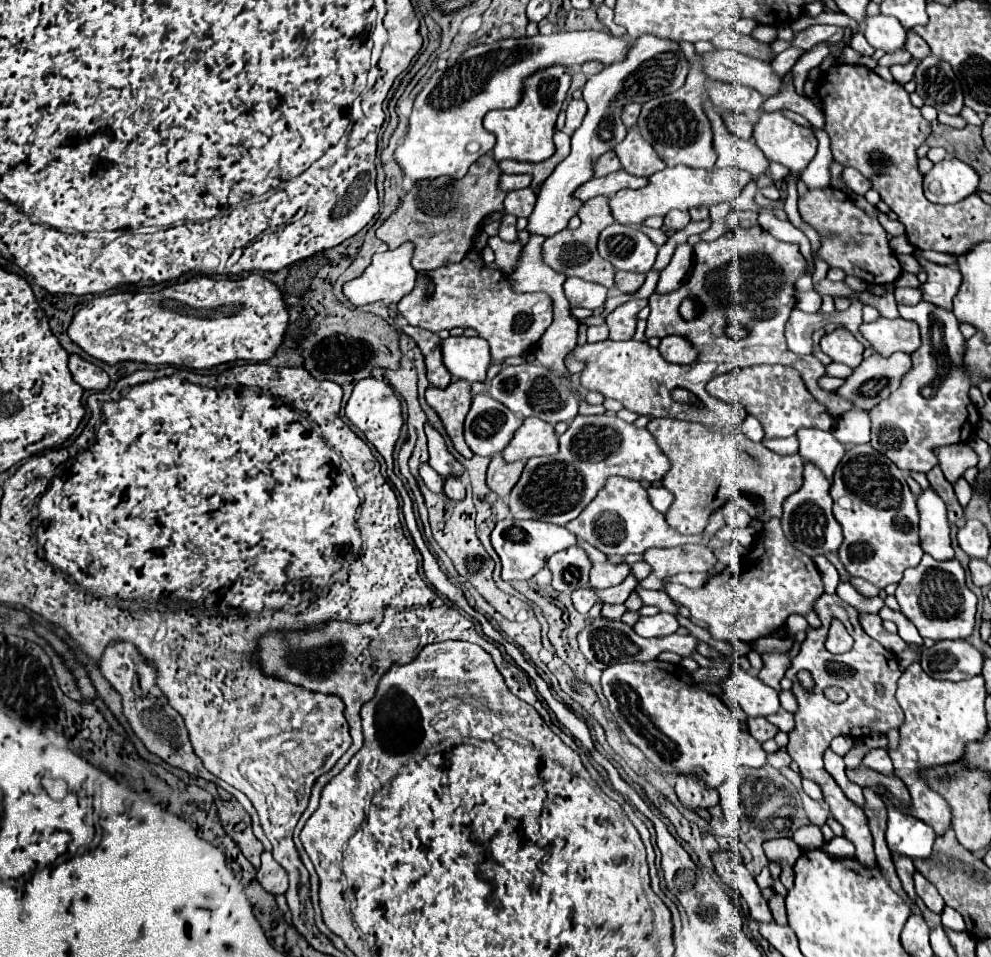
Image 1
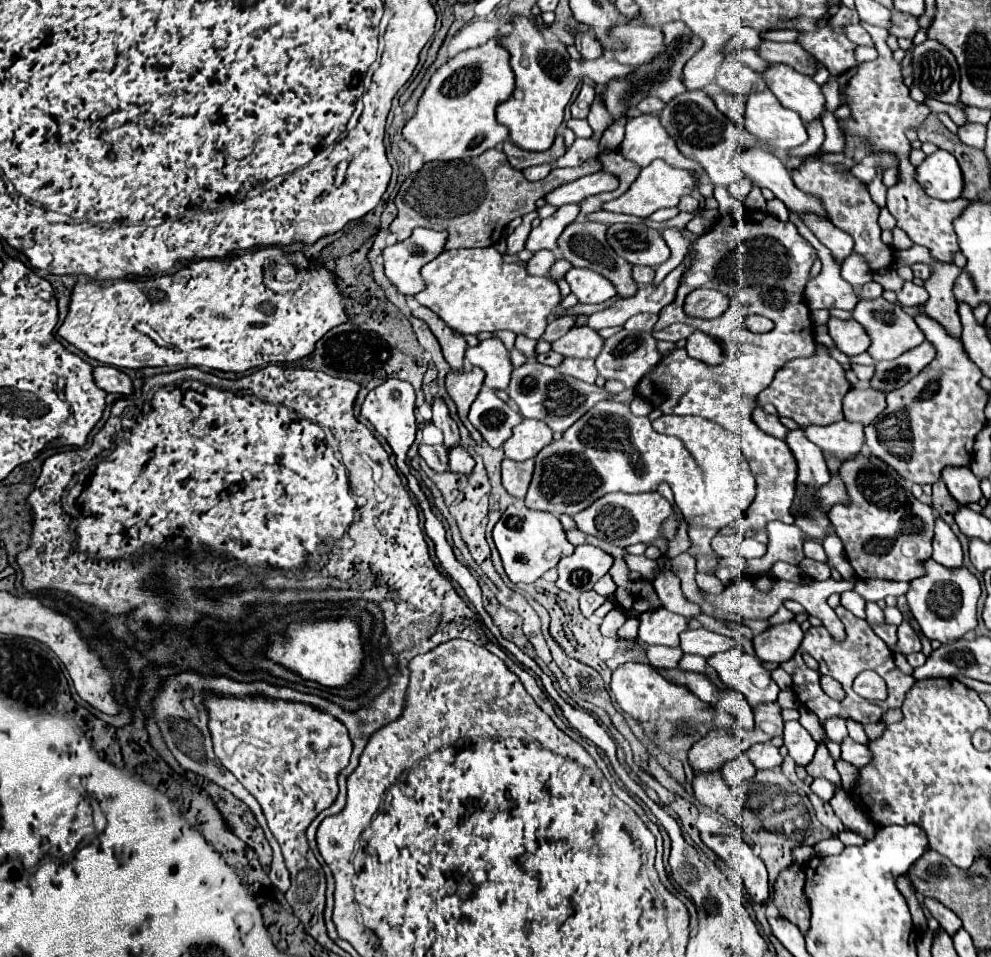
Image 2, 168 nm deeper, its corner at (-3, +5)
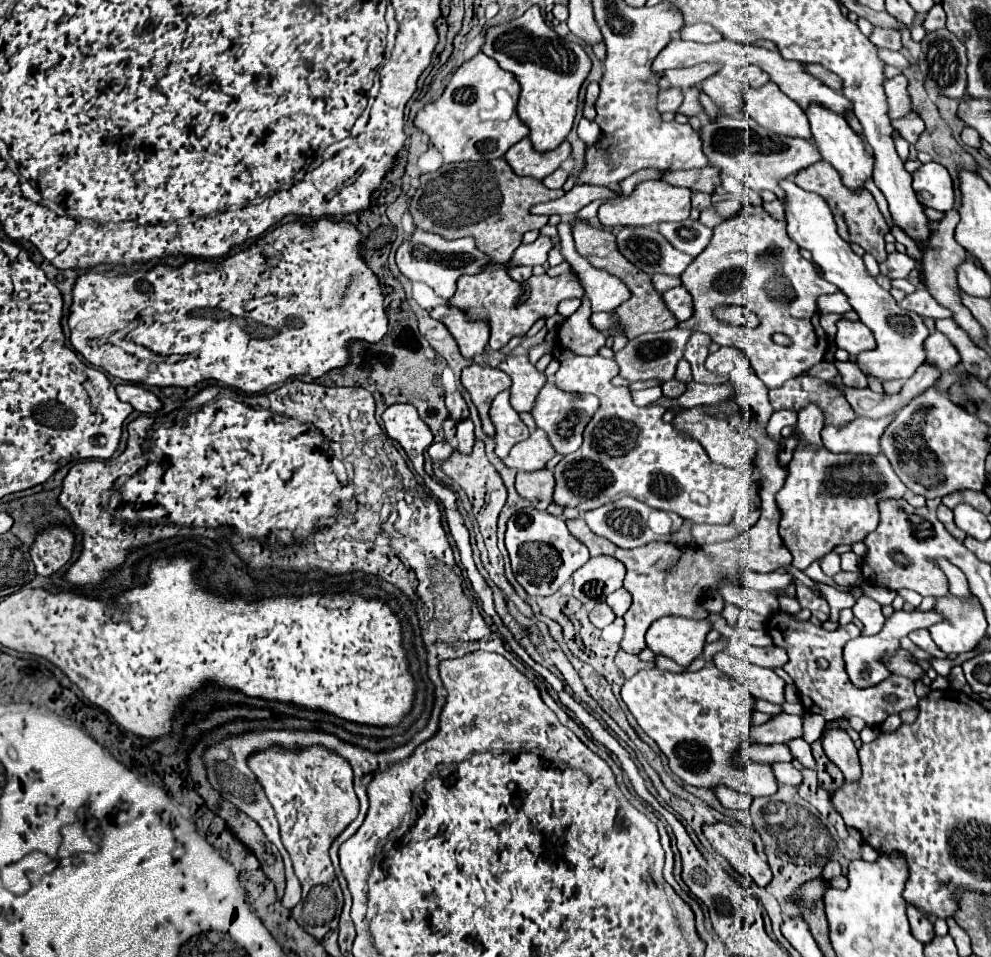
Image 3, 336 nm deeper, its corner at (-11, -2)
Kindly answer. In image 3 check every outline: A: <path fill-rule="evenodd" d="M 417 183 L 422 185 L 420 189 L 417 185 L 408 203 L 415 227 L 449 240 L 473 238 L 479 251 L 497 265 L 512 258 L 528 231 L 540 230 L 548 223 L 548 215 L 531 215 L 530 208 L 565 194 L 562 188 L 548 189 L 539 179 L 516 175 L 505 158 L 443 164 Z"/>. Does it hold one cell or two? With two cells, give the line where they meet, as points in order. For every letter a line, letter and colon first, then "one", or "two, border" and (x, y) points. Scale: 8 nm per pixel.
A: one

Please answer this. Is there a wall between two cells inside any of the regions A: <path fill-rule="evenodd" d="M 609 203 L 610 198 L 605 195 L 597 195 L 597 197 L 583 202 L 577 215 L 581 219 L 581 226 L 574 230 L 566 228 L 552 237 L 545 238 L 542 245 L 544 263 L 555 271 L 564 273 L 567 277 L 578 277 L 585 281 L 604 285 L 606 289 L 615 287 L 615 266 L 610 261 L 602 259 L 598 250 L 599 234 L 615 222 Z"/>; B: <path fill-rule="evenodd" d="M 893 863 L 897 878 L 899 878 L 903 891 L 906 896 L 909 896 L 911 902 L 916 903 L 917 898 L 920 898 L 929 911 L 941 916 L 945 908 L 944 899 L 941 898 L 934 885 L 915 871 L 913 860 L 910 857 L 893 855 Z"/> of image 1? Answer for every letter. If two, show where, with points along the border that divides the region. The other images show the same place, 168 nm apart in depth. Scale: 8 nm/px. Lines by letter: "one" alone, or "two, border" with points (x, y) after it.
A: one
B: two, border (916, 872), (913, 875), (913, 887), (918, 897)

